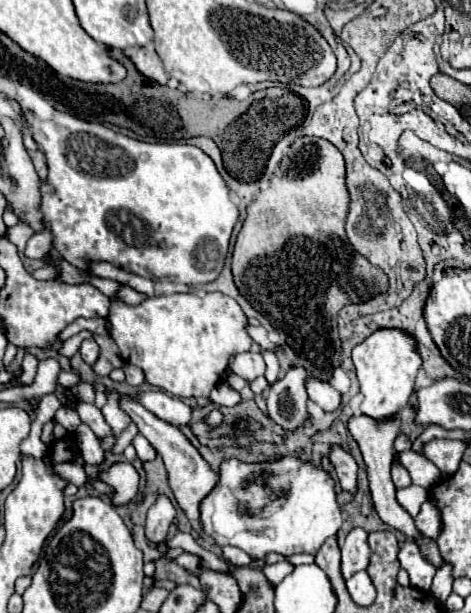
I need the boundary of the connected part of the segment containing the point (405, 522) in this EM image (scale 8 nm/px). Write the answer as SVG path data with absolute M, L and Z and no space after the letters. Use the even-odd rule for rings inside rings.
M365 414L359 416L351 416L347 422L347 428L351 432L351 436L355 438L355 442L359 444L359 450L363 454L365 460L365 468L367 468L367 480L369 480L369 490L371 490L371 498L373 498L373 506L375 512L379 514L379 518L389 524L391 528L403 532L407 538L413 538L413 542L419 546L423 558L427 558L435 568L439 568L443 564L443 558L437 550L437 540L427 538L425 534L421 534L413 522L413 518L407 514L407 510L403 510L403 506L399 506L397 498L395 498L395 486L391 482L391 460L393 460L393 440L399 434L399 426L401 426L401 418L395 414L395 418L391 418L391 422L371 422L371 418L367 418Z

